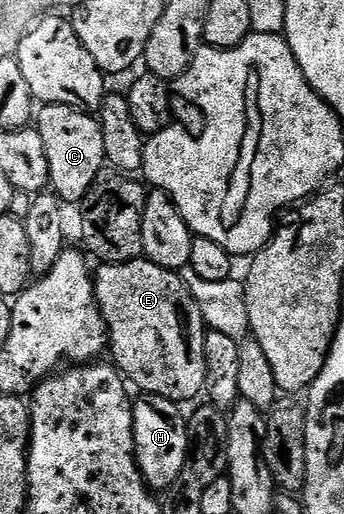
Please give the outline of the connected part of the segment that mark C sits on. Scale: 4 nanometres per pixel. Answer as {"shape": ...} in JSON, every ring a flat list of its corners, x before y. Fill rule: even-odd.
{"shape":[[41,104,35,112,35,127,43,137,43,146,47,150,47,166,49,167,49,182,52,191,57,193,66,205,77,206,91,190,97,175,106,167,107,161,103,150,103,130,101,121,96,115,81,112,71,106,62,104]]}

